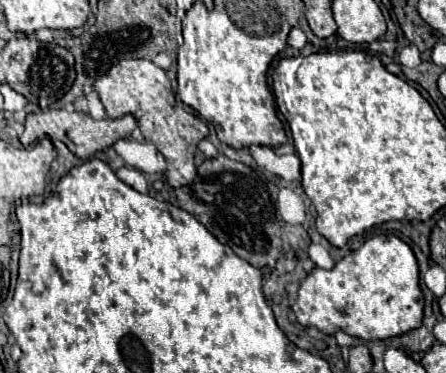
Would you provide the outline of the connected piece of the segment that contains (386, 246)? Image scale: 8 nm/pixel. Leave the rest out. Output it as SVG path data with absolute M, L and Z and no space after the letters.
M376 235L368 239L360 249L342 257L332 269L326 271L316 267L300 283L298 299L292 305L292 311L296 313L298 323L304 327L316 327L326 335L344 331L362 341L374 341L374 339L400 337L412 329L418 329L422 323L422 311L424 311L424 301L420 299L424 297L418 285L418 263L408 243L404 243L396 235Z

